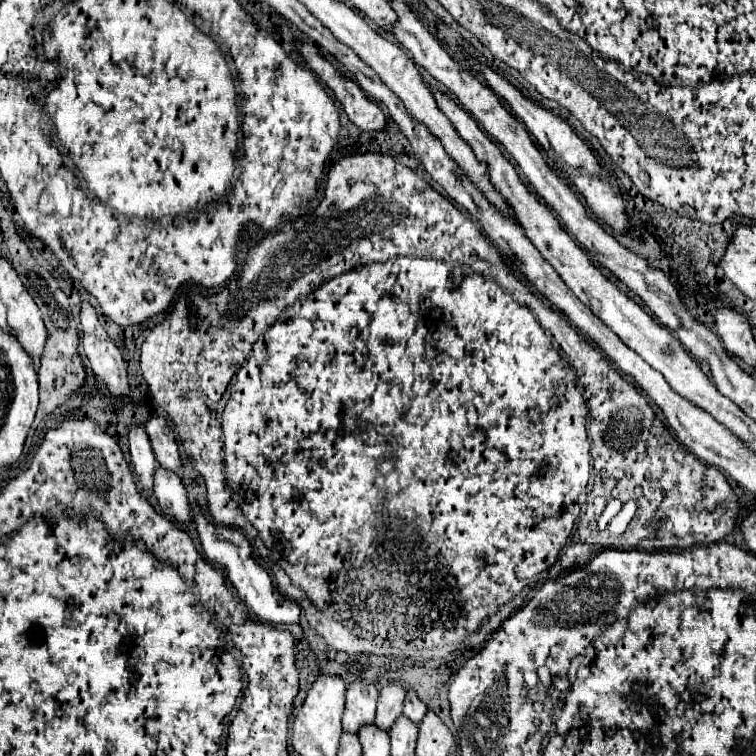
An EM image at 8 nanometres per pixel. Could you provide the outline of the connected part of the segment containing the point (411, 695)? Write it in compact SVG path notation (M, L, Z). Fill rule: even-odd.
M407 691L407 695L405 695L405 709L403 709L403 715L407 715L411 721L415 721L415 723L419 723L421 719L423 719L423 715L425 715L425 703L417 697L417 693L415 691Z

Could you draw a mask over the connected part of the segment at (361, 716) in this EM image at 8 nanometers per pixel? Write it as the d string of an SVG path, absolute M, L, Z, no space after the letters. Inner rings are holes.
M357 679L347 687L345 713L343 713L343 731L357 733L357 729L375 719L377 707L377 689L365 679Z

